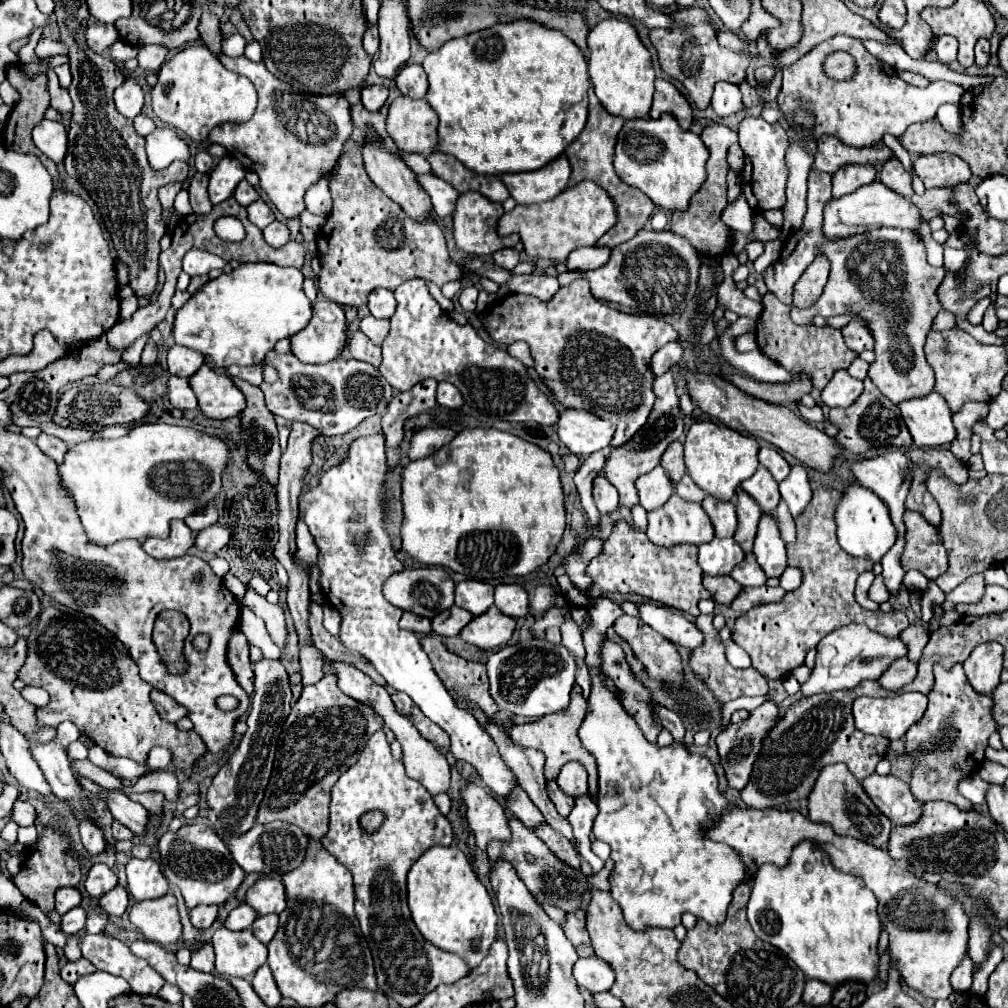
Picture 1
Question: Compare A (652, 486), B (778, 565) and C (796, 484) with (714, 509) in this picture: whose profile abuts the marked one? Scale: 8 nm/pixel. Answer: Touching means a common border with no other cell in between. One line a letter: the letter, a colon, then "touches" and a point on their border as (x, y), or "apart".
A: apart
B: apart
C: apart

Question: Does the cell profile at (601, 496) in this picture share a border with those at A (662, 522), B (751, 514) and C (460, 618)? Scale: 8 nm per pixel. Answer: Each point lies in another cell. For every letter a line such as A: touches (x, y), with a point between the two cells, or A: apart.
A: apart
B: apart
C: apart

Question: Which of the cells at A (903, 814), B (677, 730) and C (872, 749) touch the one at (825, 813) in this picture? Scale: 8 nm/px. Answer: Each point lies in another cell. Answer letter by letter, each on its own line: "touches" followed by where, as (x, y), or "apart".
A: touches (875, 805)
B: apart
C: touches (832, 764)

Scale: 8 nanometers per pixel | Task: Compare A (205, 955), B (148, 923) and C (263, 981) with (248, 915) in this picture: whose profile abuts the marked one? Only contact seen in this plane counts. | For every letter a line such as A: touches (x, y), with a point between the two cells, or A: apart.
A: apart
B: apart
C: apart

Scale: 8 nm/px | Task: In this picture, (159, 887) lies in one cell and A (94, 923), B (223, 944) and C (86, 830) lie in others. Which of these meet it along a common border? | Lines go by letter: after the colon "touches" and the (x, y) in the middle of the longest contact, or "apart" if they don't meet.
A: apart
B: apart
C: apart

